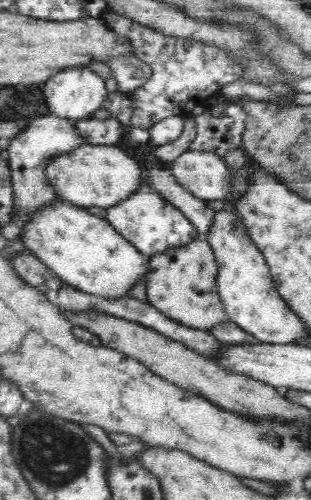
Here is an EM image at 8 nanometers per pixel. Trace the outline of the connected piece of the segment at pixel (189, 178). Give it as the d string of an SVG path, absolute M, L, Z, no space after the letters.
M187 150L169 167L185 190L204 201L225 200L231 190L231 174L224 156L212 151Z

